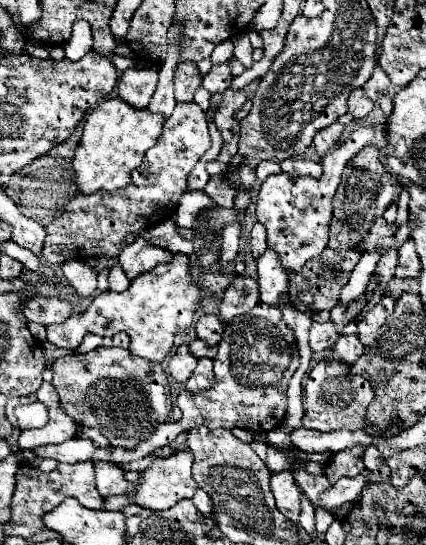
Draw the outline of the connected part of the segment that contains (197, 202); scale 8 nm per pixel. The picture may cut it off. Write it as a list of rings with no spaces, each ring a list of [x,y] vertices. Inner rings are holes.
[[[187,191],[183,199],[179,201],[179,207],[175,209],[175,223],[179,227],[195,227],[197,215],[205,209],[211,209],[213,201],[207,197],[205,191]]]

